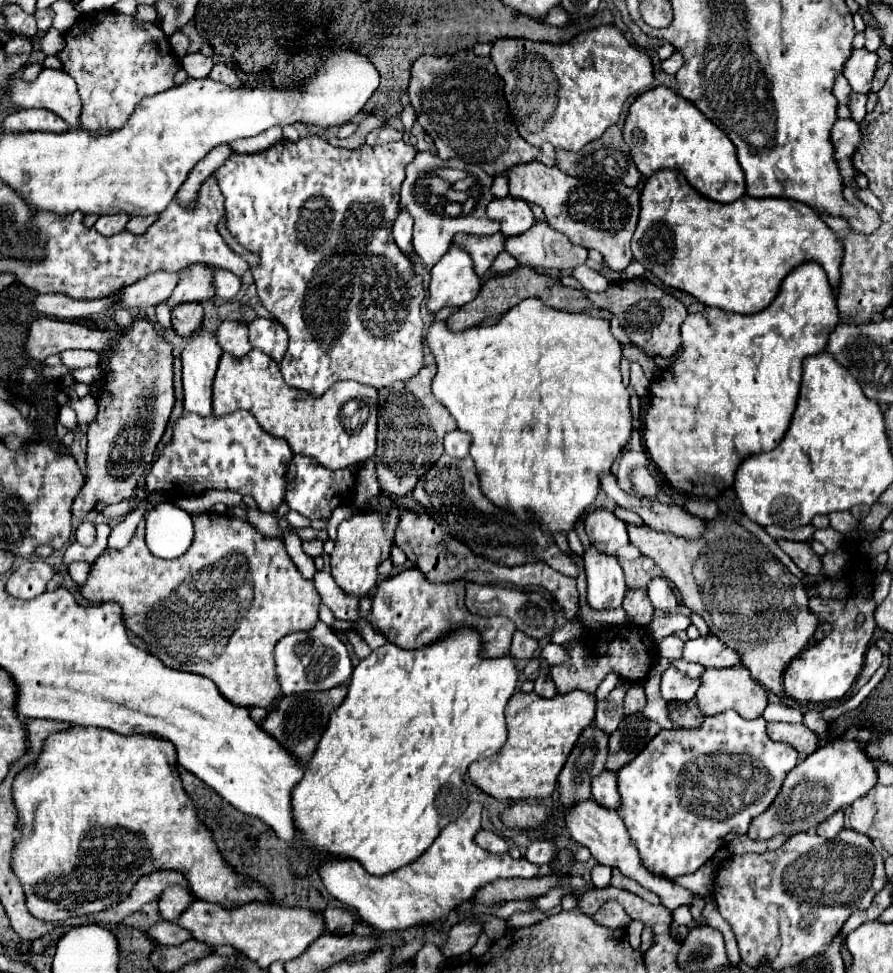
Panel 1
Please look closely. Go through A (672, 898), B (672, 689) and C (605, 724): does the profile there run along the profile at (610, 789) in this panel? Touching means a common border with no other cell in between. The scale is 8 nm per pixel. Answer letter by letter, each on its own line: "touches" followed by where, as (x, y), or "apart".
A: touches (601, 805)
B: apart
C: apart

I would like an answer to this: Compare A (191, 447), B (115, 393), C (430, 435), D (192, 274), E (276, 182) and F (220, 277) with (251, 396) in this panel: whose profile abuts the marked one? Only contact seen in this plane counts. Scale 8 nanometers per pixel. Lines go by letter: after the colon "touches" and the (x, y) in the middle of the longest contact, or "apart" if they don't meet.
A: touches (259, 426)
B: apart
C: touches (376, 424)
D: apart
E: touches (327, 389)
F: apart

